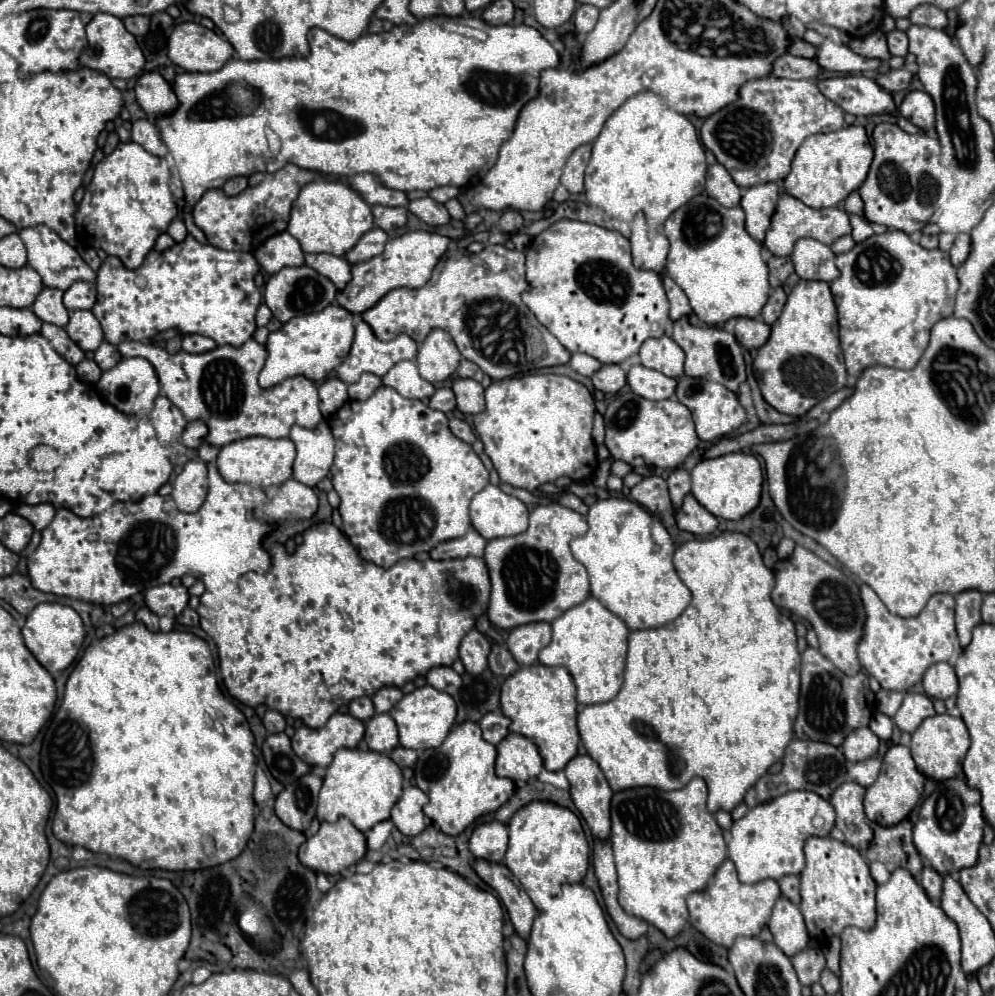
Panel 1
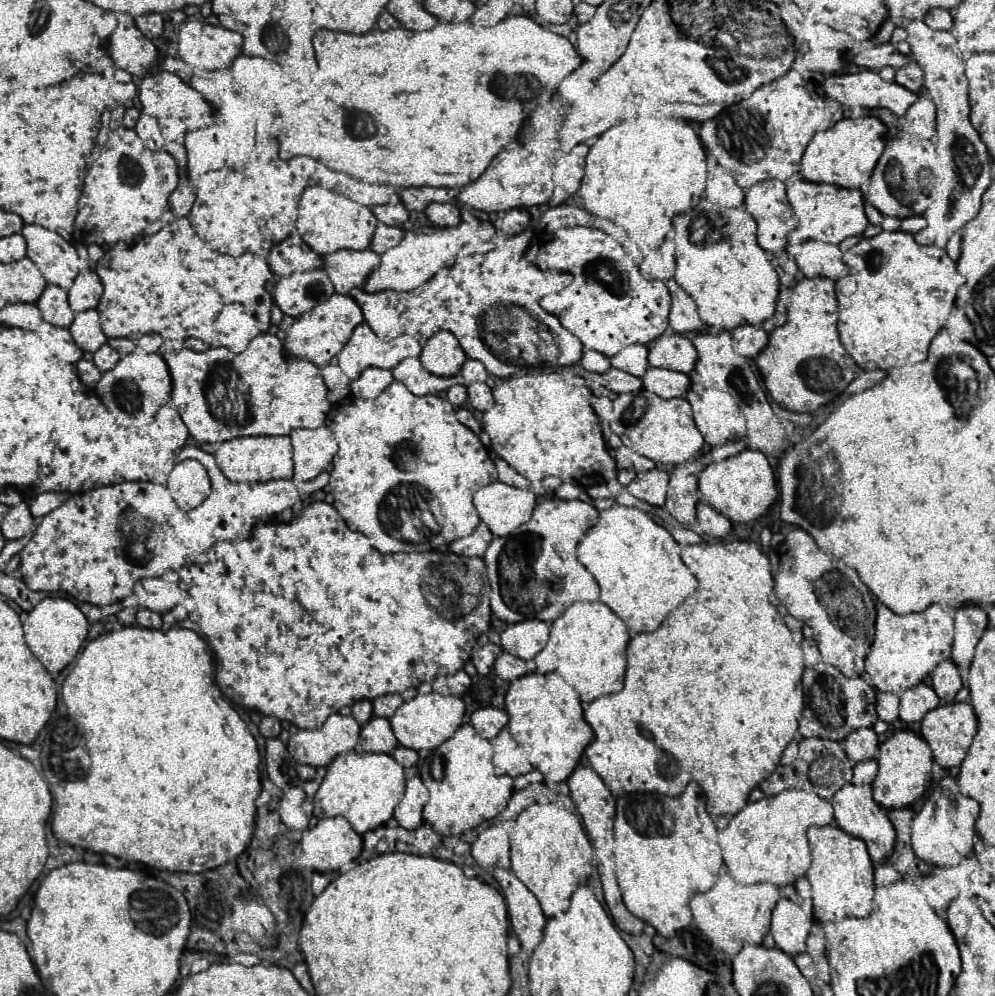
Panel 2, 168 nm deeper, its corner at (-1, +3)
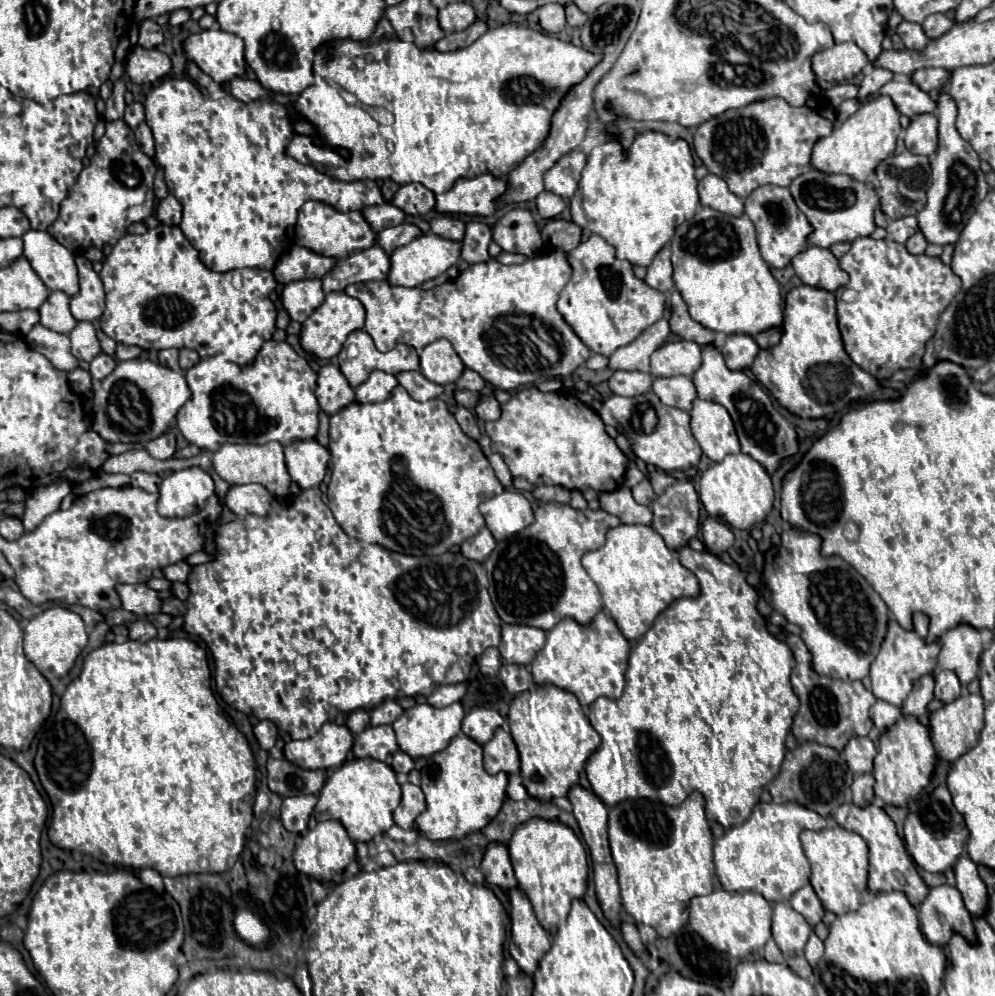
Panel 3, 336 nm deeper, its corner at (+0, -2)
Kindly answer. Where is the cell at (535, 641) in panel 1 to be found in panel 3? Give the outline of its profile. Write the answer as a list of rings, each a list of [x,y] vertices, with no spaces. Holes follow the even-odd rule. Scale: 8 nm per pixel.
[[[502,624],[502,642],[498,646],[502,658],[510,664],[530,664],[544,648],[546,632],[534,626]]]

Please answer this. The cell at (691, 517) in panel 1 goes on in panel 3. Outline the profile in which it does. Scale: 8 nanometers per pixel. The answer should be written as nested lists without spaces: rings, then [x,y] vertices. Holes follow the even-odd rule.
[[[706,518],[702,524],[702,540],[710,548],[712,554],[718,554],[718,552],[728,550],[734,544],[735,537],[724,522]]]

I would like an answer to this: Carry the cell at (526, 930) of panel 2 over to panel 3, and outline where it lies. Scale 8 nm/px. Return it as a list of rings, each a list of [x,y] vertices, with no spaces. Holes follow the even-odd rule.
[[[520,888],[508,890],[510,918],[512,918],[512,940],[518,946],[516,962],[522,972],[534,974],[538,960],[550,950],[550,936],[540,926],[534,908]]]

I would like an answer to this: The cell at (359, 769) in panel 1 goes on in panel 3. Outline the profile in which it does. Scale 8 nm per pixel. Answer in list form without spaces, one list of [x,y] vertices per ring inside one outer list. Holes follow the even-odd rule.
[[[354,758],[352,762],[344,762],[340,768],[334,770],[334,774],[326,780],[324,788],[318,794],[318,804],[314,808],[316,820],[338,820],[348,830],[350,838],[354,842],[370,842],[378,832],[386,832],[392,822],[392,812],[400,804],[400,784],[396,780],[396,772],[380,760],[374,758]]]

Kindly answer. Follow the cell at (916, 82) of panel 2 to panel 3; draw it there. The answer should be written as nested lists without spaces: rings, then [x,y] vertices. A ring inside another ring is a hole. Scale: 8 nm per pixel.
[[[920,68],[910,78],[924,92],[940,90],[940,88],[944,88],[948,84],[948,72],[942,70],[942,68]]]

